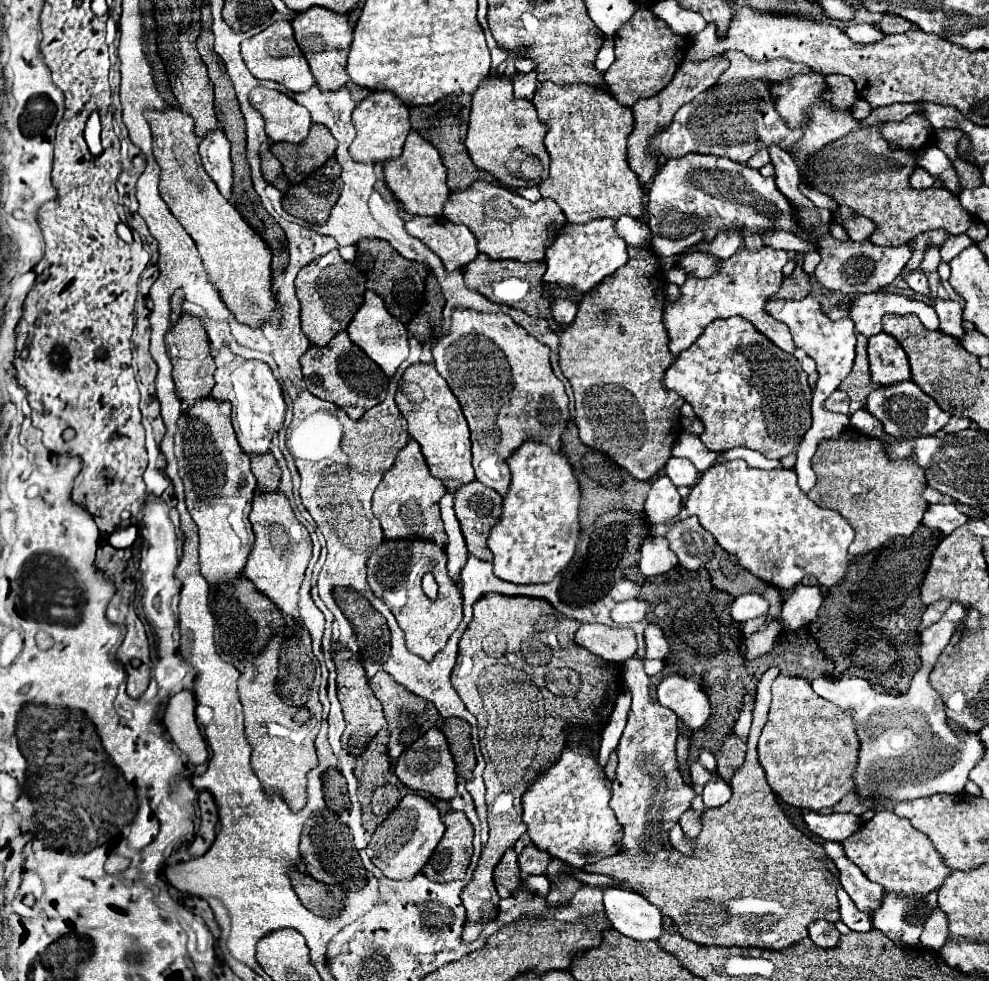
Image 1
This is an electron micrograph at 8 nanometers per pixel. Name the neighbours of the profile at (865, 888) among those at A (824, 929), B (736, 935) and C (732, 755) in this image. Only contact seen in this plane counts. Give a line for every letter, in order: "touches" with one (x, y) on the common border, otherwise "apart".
A: apart
B: touches (834, 862)
C: apart

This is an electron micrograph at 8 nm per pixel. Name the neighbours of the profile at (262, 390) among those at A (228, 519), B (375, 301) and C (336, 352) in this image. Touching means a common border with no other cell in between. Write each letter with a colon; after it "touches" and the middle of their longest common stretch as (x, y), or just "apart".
A: touches (231, 423)
B: apart
C: apart

